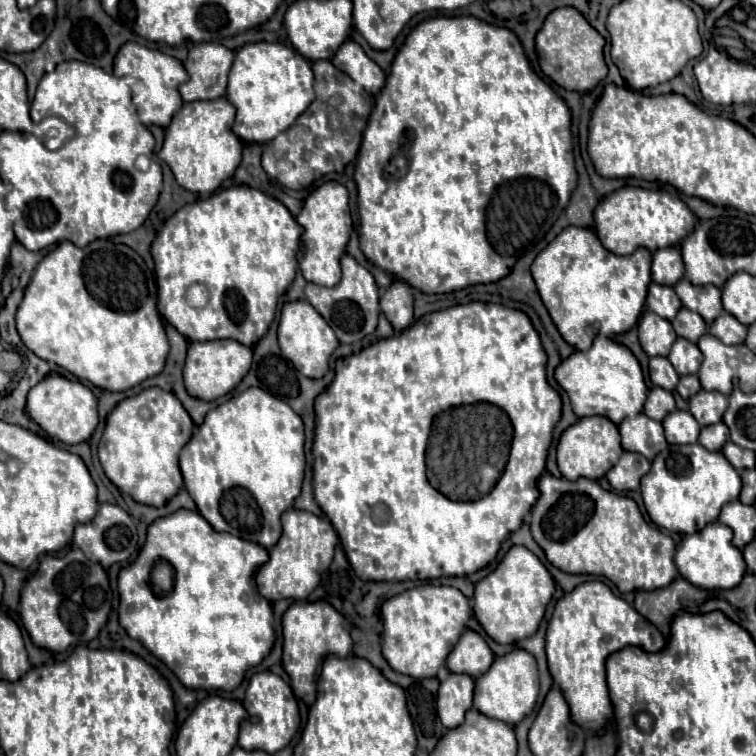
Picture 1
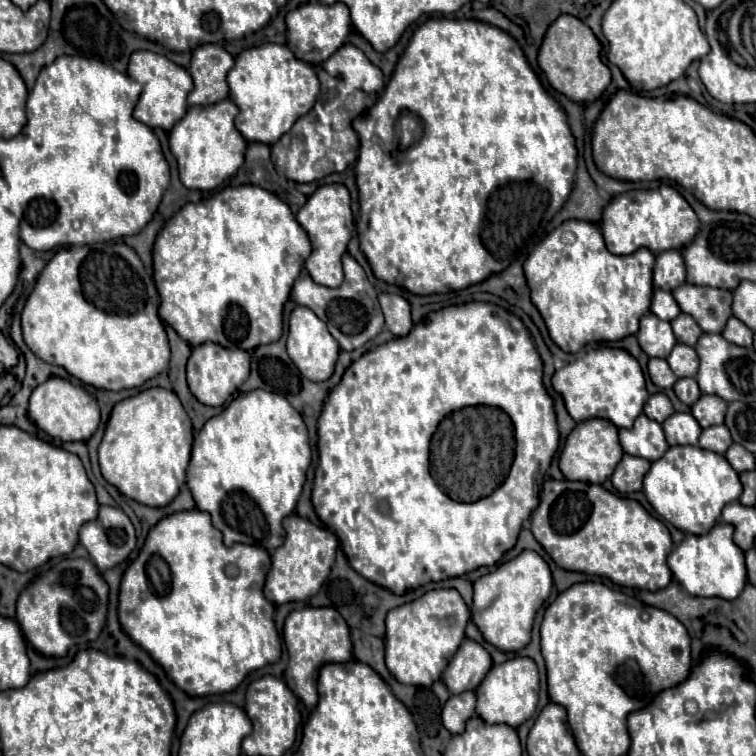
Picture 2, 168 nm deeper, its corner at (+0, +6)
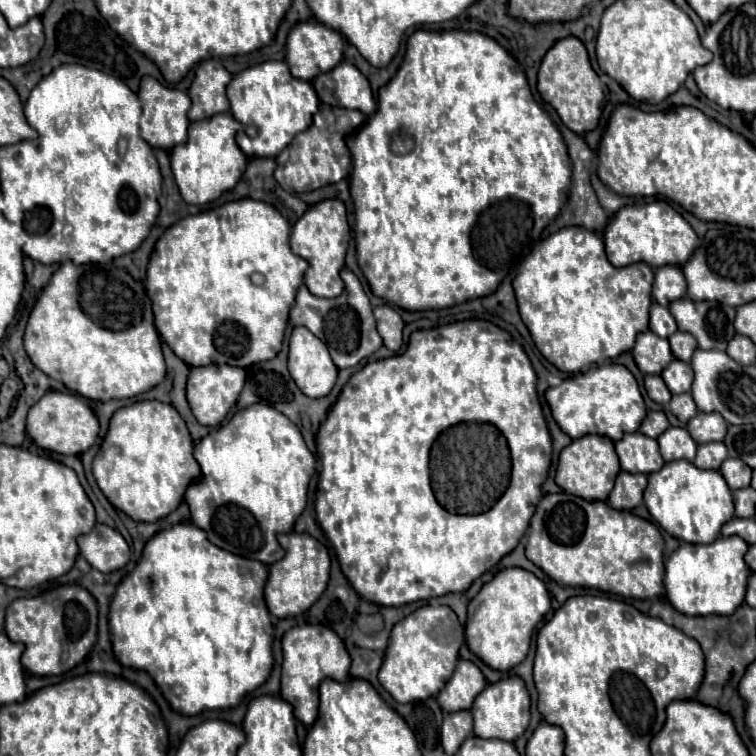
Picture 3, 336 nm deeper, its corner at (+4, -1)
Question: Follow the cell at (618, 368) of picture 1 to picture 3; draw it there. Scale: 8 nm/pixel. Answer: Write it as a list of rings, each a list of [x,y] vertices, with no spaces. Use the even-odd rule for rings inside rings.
[[[618,363],[592,367],[586,373],[578,373],[574,377],[564,379],[558,387],[546,389],[546,401],[560,429],[572,439],[596,433],[618,441],[624,435],[638,431],[646,415],[646,405],[634,375]]]

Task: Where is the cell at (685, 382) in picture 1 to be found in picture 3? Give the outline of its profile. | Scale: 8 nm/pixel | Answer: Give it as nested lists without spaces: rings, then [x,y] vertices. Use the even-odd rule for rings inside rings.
[[[680,393],[680,395],[672,395],[670,399],[670,411],[682,421],[686,423],[688,419],[692,419],[698,413],[698,407],[692,399],[690,393]]]

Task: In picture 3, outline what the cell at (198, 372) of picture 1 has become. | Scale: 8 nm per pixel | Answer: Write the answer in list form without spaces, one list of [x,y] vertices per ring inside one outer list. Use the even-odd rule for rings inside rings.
[[[206,365],[190,369],[186,399],[200,425],[218,425],[226,417],[244,387],[244,377],[244,369],[232,365]]]

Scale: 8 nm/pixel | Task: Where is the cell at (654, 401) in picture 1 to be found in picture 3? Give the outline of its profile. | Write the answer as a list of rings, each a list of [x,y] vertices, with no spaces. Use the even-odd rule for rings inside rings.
[[[648,411],[648,415],[644,417],[642,425],[640,425],[640,433],[648,435],[648,437],[658,437],[662,431],[668,429],[668,417],[664,415],[664,411]]]

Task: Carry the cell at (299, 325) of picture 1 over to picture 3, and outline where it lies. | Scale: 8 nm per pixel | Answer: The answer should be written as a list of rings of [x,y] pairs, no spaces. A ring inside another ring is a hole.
[[[294,327],[288,341],[288,371],[308,397],[324,397],[336,383],[338,367],[326,345],[306,327]]]

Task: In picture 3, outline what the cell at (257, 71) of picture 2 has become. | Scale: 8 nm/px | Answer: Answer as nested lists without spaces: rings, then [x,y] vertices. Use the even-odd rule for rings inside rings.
[[[266,61],[254,67],[244,69],[234,75],[226,87],[230,101],[230,113],[244,127],[254,129],[254,137],[238,135],[236,143],[248,157],[276,157],[296,133],[304,131],[310,125],[314,111],[318,109],[318,95],[308,81],[294,79],[284,61]]]

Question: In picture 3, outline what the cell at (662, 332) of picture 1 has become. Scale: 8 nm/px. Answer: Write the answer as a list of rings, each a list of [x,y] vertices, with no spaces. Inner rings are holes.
[[[652,331],[638,333],[632,355],[634,355],[638,369],[642,373],[650,373],[650,375],[660,375],[662,367],[666,367],[666,363],[670,363],[670,359],[674,359],[668,339],[662,339],[658,335],[654,335]]]

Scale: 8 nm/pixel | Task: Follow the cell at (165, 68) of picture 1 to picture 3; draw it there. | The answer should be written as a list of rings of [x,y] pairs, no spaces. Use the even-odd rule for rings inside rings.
[[[144,75],[140,81],[138,99],[142,105],[140,133],[152,147],[160,147],[160,149],[170,151],[170,147],[174,147],[174,143],[182,143],[182,139],[186,139],[186,131],[188,131],[188,123],[190,123],[186,117],[186,113],[190,109],[188,93],[164,87],[158,79]]]

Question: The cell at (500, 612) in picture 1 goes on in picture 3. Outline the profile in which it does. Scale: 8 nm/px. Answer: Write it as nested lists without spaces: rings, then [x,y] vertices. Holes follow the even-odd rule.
[[[506,567],[488,581],[468,605],[466,643],[486,665],[498,671],[508,671],[518,665],[530,649],[534,627],[550,609],[550,595],[546,585],[530,571],[520,567]]]

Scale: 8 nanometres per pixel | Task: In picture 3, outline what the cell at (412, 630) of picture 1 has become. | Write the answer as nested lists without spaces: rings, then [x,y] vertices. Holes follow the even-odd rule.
[[[424,605],[392,627],[378,679],[398,703],[434,697],[446,685],[446,679],[450,679],[458,663],[458,651],[462,643],[464,629],[456,613],[446,605]]]

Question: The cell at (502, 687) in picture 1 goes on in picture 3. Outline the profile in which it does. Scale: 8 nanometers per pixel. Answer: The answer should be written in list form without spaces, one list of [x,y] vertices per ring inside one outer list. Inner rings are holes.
[[[510,675],[486,685],[486,689],[476,697],[470,711],[474,717],[474,735],[482,735],[484,739],[516,741],[530,723],[530,693],[518,675]]]

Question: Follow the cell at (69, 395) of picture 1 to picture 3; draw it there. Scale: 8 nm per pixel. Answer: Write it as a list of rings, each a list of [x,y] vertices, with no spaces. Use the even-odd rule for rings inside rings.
[[[48,391],[36,405],[30,407],[26,431],[42,449],[50,449],[62,455],[80,455],[94,445],[100,425],[94,411],[82,401],[80,395]]]

